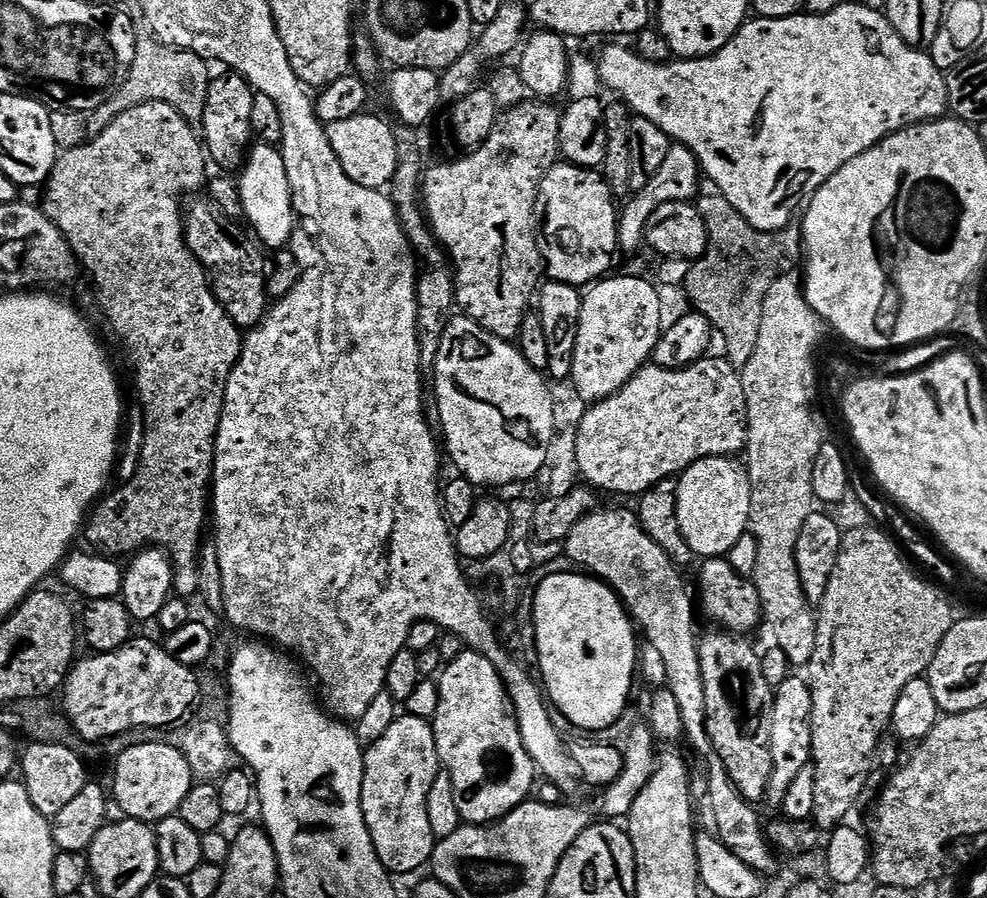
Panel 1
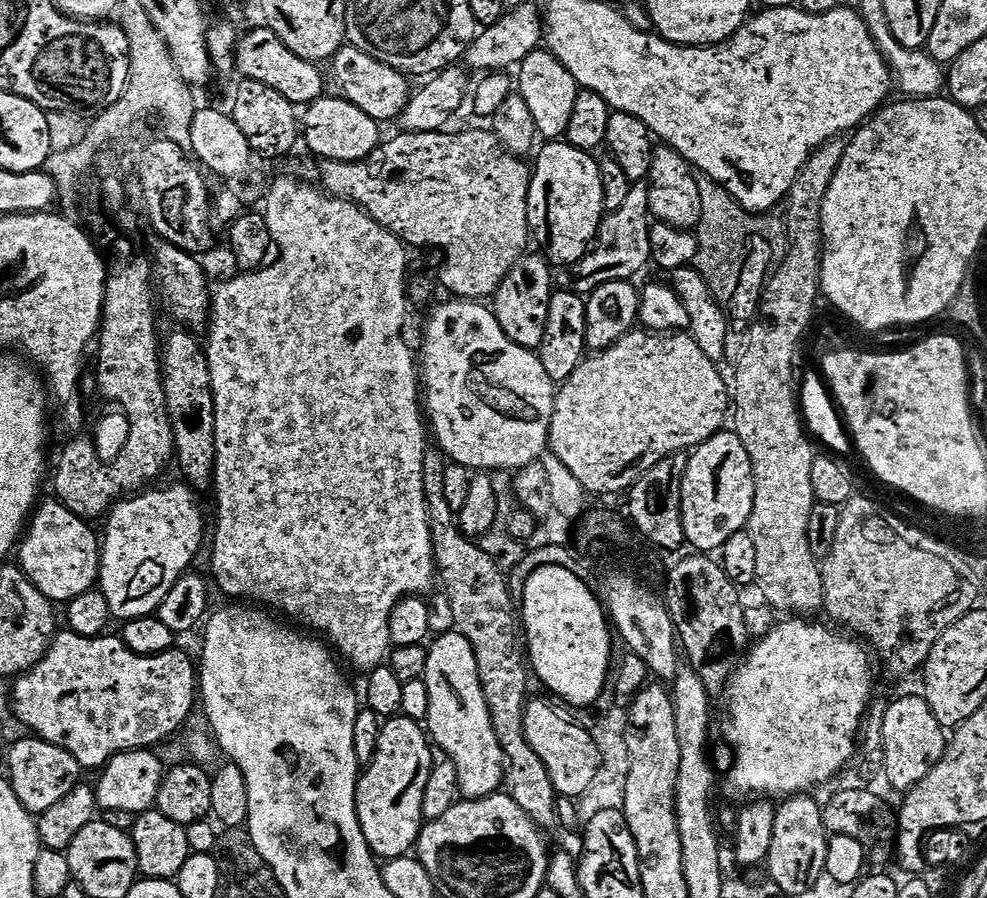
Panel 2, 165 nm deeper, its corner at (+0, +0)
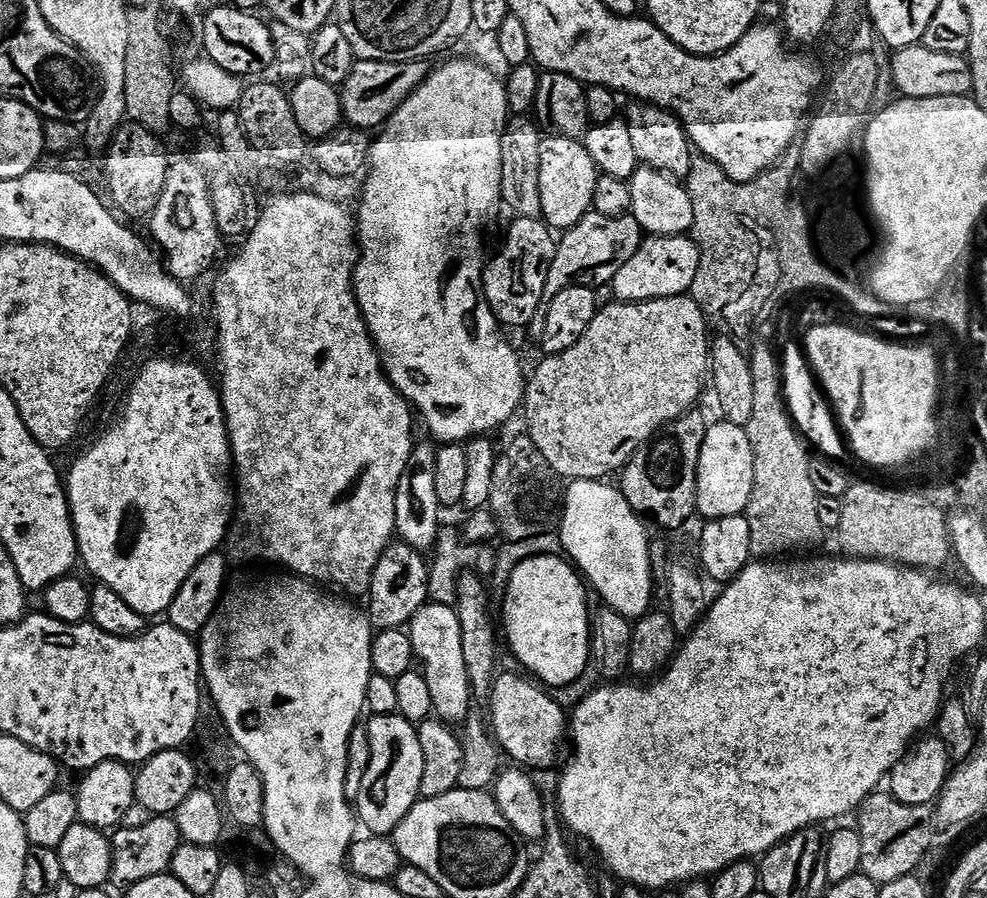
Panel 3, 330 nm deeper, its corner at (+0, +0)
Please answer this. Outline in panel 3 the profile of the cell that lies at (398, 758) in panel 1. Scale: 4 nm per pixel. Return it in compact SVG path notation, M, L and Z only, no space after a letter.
M402 715L372 716L367 721L370 738L370 766L362 778L362 790L354 801L354 812L359 823L364 824L373 836L388 836L410 814L417 800L421 799L422 742L418 742L417 725Z

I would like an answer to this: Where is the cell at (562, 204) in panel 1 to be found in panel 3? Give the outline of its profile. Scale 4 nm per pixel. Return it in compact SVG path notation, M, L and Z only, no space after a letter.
M549 135L542 146L542 170L538 170L538 190L542 200L540 215L552 230L573 228L583 216L593 211L592 199L598 173L594 158L579 139Z

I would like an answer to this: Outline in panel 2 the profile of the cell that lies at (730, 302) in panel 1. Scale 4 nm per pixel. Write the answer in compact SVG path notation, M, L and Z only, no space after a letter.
M697 175L696 181L698 194L702 198L702 218L694 229L698 242L694 267L727 313L731 331L744 334L758 315L760 296L773 267L772 244L760 225L759 215L746 211L721 184L709 176Z

